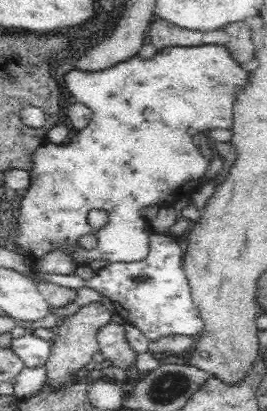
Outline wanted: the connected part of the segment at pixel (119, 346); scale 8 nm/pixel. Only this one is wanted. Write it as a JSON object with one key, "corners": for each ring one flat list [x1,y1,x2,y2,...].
{"corners":[[111,321,98,330,96,337,104,360,113,362,117,368,134,367,137,354,129,347,125,339,123,325]]}

